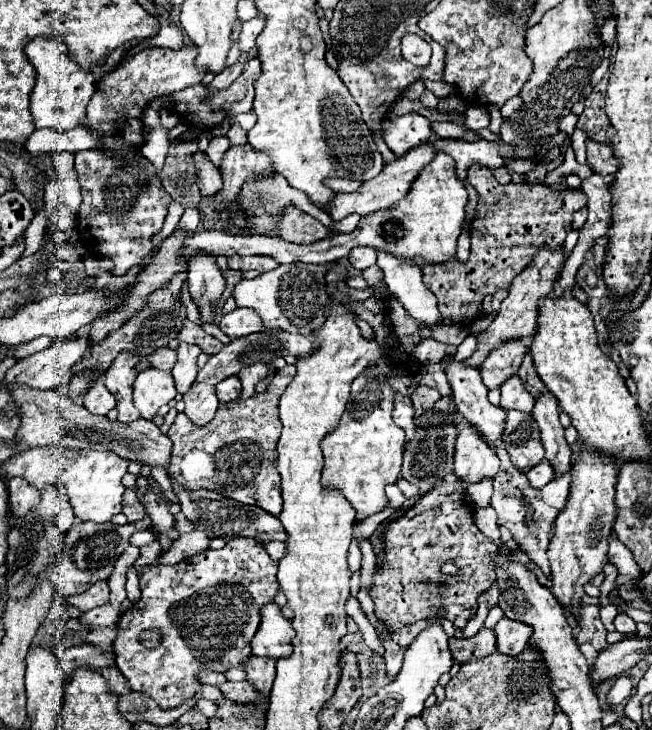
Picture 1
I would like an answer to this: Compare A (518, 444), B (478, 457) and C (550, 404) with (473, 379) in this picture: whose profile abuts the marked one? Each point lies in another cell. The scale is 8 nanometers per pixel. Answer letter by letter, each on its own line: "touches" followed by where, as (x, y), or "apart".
A: touches (503, 427)
B: touches (480, 433)
C: apart

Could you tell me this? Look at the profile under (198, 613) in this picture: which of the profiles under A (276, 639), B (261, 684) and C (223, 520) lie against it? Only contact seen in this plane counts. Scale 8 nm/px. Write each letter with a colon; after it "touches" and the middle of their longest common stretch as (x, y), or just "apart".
A: touches (258, 626)
B: touches (246, 660)
C: touches (242, 536)

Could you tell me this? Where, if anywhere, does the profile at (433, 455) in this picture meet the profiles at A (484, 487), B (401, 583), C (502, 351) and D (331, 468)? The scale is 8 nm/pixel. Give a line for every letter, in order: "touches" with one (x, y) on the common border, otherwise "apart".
A: apart
B: touches (435, 485)
C: apart
D: touches (401, 458)

